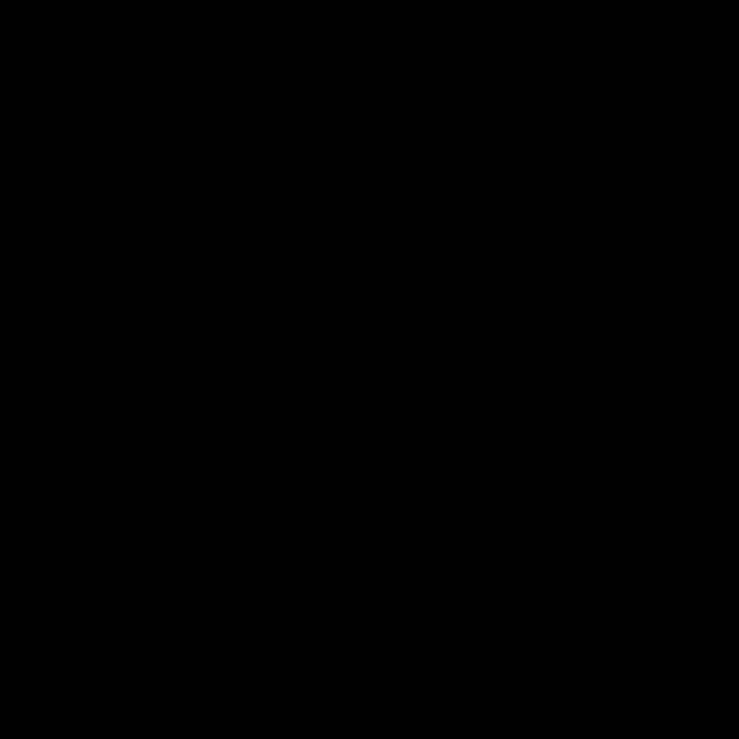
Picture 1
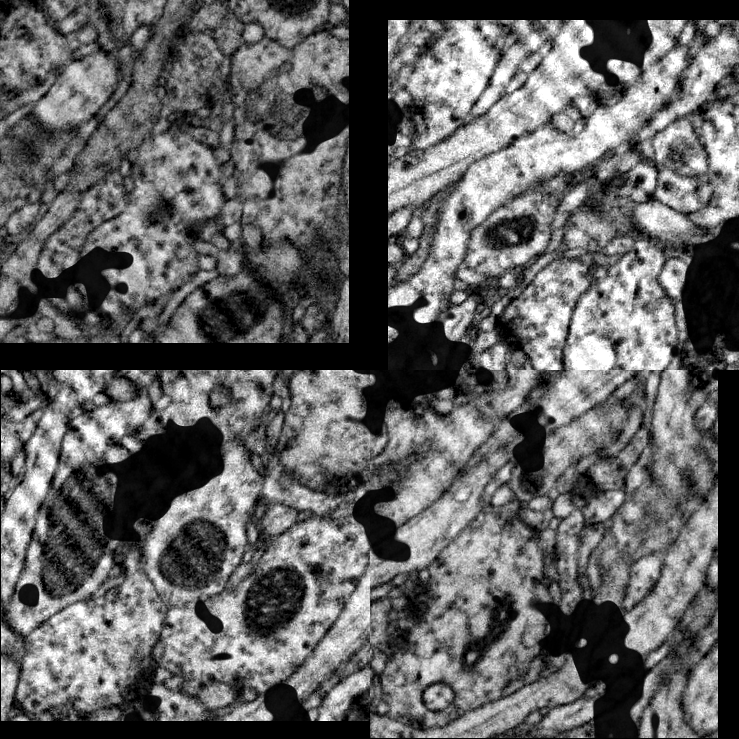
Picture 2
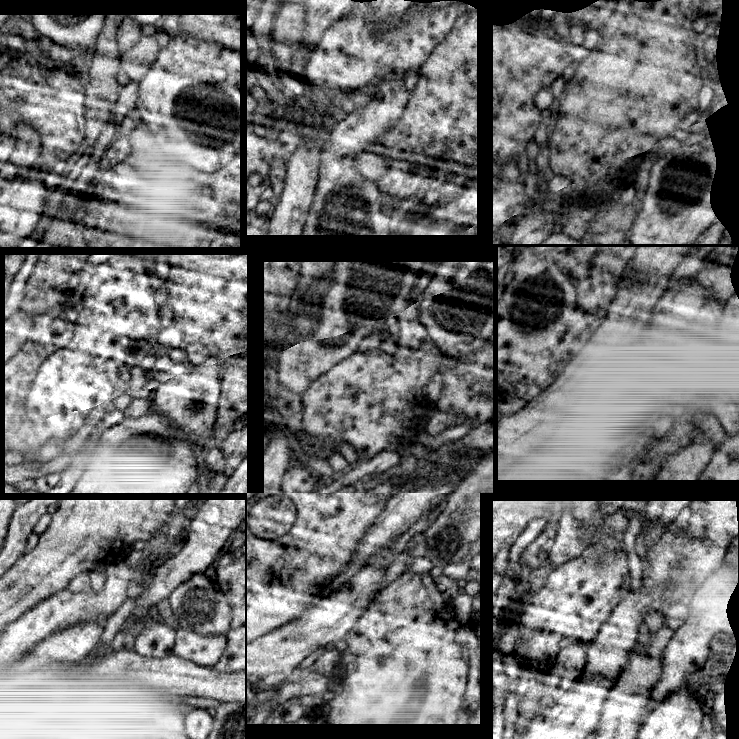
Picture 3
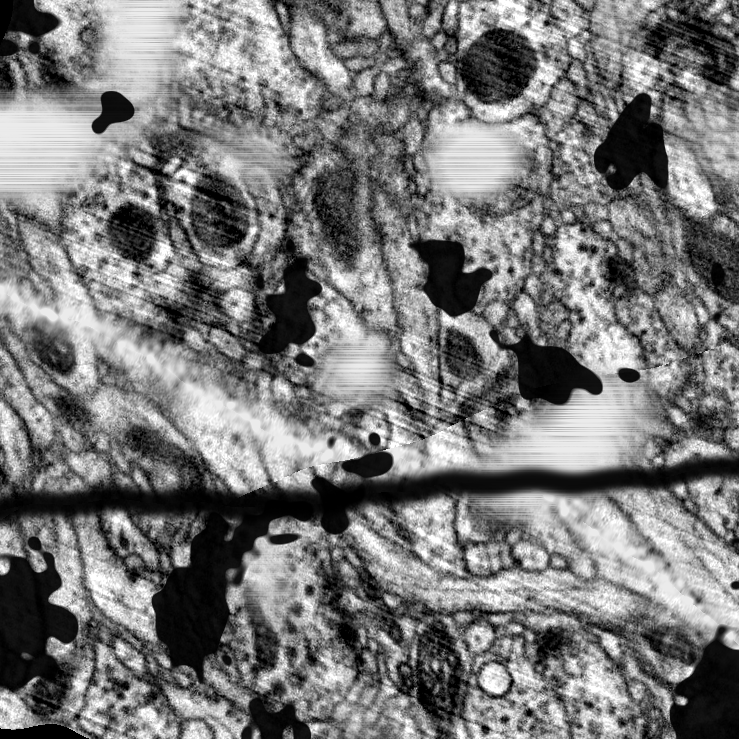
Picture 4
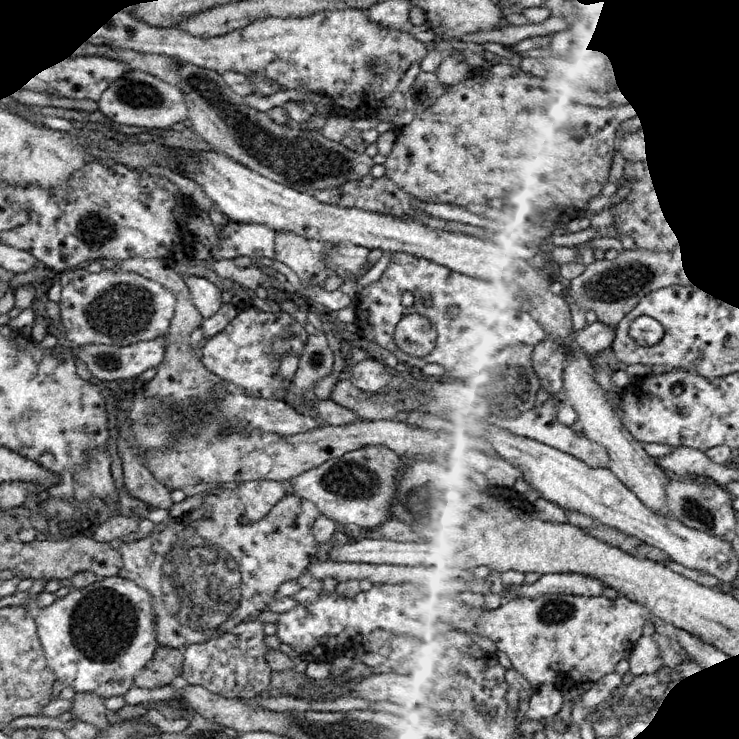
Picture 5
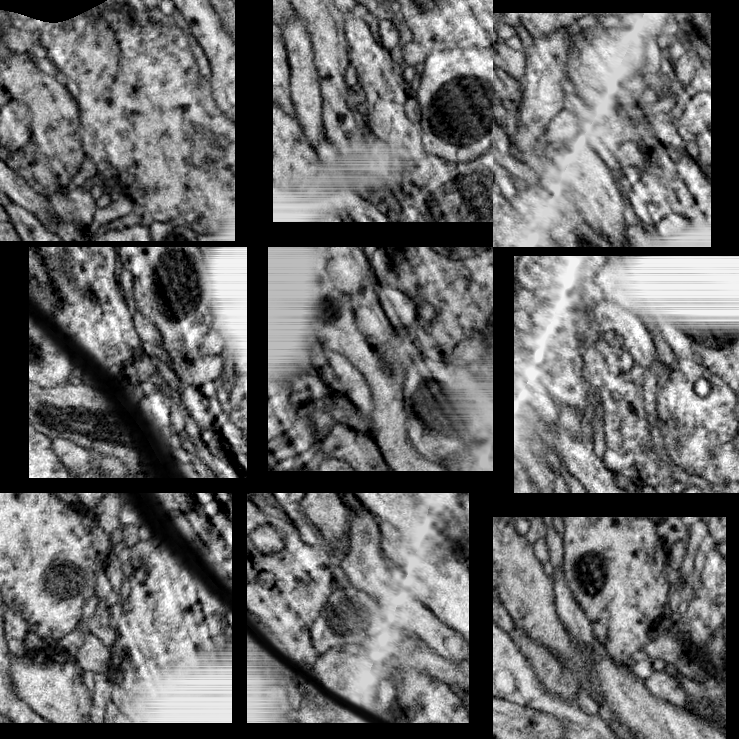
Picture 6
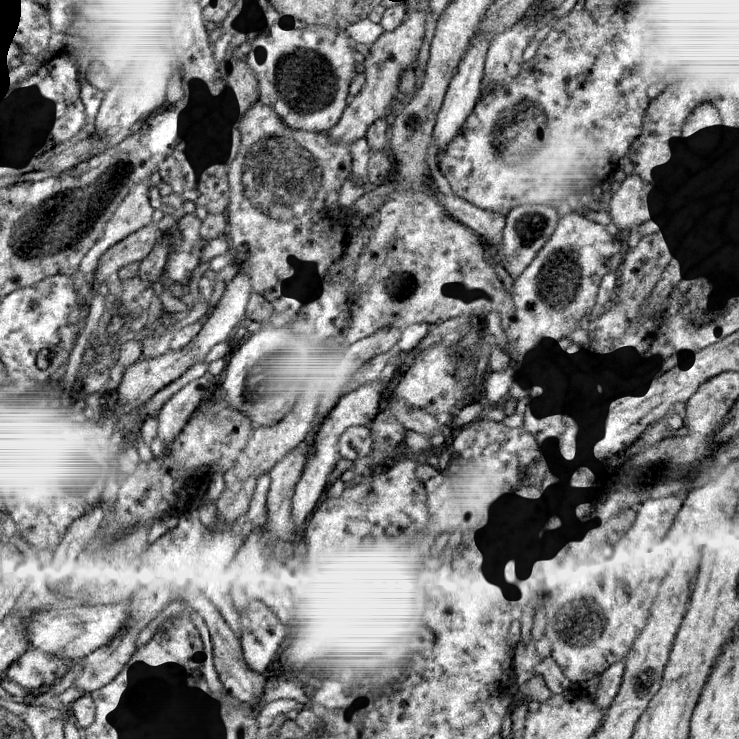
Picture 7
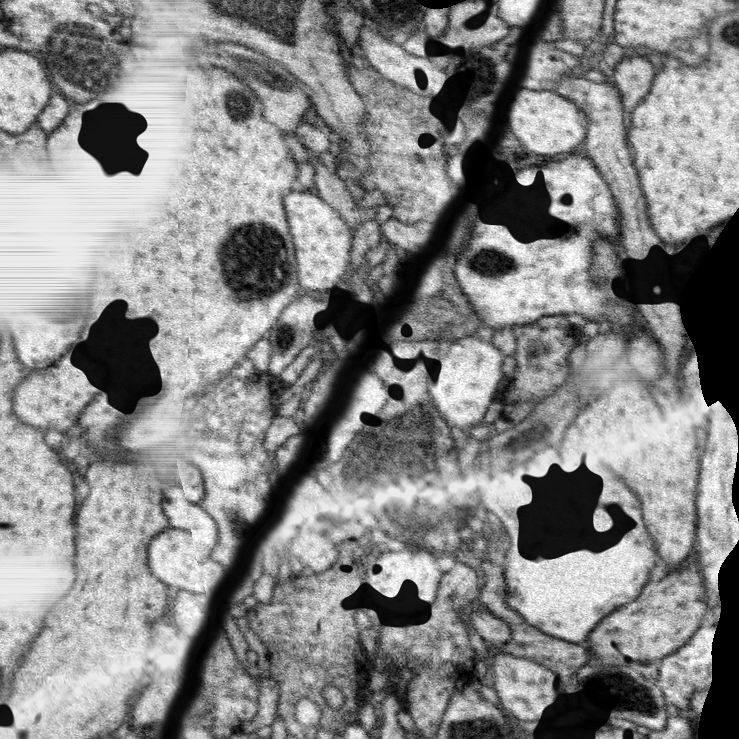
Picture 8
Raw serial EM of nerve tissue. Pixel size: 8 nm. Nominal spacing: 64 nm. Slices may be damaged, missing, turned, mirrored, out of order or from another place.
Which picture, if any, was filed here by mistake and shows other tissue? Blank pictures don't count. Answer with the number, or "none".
8

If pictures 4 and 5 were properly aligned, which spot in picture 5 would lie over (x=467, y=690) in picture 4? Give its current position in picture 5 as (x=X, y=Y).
(x=644, y=301)

